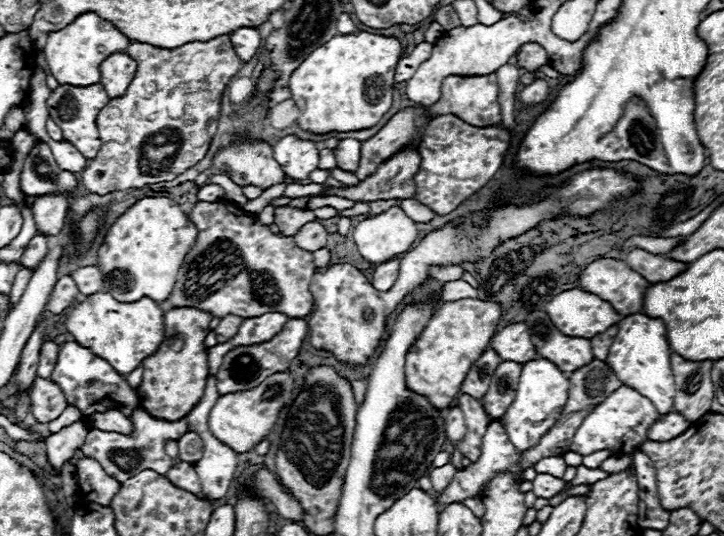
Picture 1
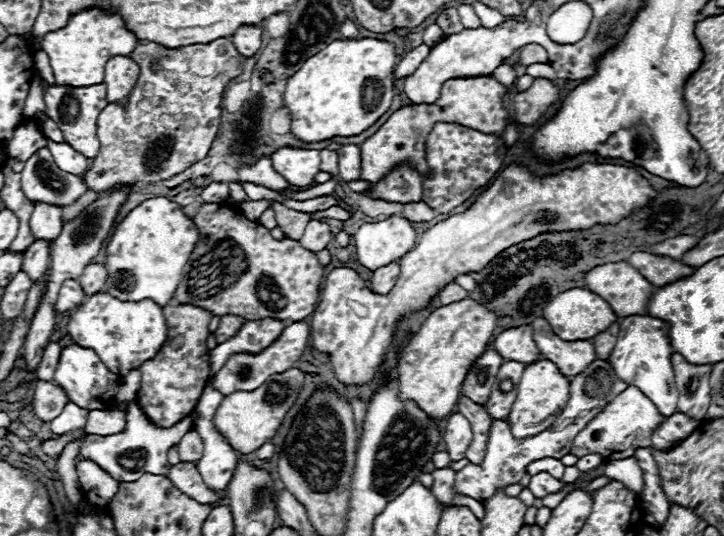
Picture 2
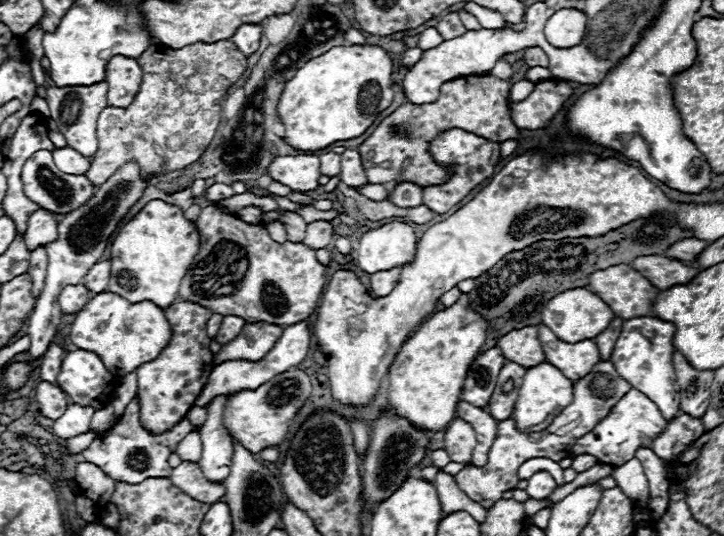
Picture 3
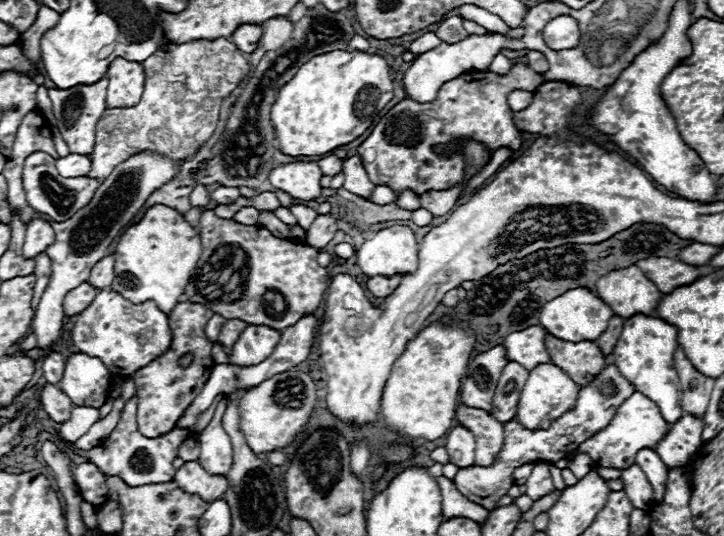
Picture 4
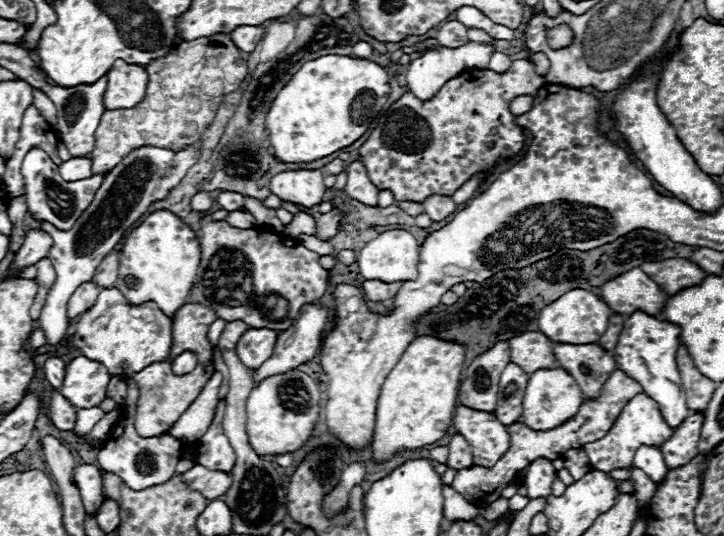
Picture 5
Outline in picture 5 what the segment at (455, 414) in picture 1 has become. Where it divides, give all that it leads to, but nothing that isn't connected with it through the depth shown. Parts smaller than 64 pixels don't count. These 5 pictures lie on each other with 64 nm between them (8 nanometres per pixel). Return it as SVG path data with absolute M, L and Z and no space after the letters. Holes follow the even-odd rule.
M454 434L450 438L450 444L448 444L448 466L454 468L454 470L462 470L462 468L470 468L474 466L472 462L472 448L470 444L466 442L466 438L462 434Z

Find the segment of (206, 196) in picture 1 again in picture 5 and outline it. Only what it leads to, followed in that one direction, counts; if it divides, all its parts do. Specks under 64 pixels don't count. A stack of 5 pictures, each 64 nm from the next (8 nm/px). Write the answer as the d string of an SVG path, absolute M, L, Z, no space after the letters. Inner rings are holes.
M220 192L220 194L216 196L216 202L218 202L222 208L230 210L230 212L244 208L244 198L242 198L242 194L238 194L238 192Z

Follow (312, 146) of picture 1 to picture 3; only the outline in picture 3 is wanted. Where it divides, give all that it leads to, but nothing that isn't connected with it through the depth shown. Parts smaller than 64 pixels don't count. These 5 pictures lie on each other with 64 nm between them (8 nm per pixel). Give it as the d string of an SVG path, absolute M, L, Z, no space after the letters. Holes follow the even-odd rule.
M316 154L276 156L270 164L270 176L294 192L316 190L320 178L320 158Z

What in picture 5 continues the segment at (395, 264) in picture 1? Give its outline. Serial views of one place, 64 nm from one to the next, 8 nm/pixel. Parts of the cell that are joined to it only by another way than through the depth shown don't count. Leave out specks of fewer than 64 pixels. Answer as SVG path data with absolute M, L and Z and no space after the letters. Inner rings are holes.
M364 280L364 282L362 282L362 292L364 292L370 300L374 300L374 302L388 300L388 298L392 298L398 290L400 290L400 284L382 284L382 280Z

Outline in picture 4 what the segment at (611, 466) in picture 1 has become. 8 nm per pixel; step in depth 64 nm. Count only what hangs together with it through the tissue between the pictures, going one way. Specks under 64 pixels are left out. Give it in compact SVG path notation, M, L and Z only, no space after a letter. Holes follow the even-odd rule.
M634 462L630 468L624 468L620 474L620 480L624 484L624 492L628 496L628 500L632 502L634 508L640 510L650 510L650 502L652 502L652 486L648 482L648 478L644 476L642 468Z

